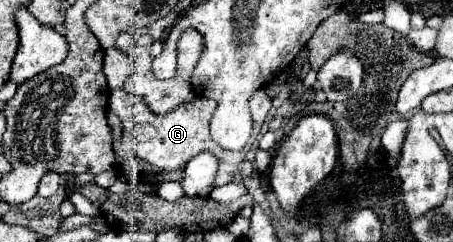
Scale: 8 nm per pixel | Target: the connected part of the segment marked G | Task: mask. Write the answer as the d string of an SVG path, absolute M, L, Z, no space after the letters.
M116 89L116 91L110 91L110 101L108 101L108 107L120 117L122 125L124 125L124 137L122 137L122 147L134 155L138 155L140 159L156 165L158 169L162 171L176 171L176 169L184 169L186 163L198 155L200 151L212 151L220 165L218 165L218 175L214 179L214 187L218 185L226 185L234 179L234 173L239 171L241 164L246 157L246 153L250 151L252 143L256 141L260 129L262 129L262 123L270 111L270 103L272 99L268 97L268 93L264 89L258 89L252 93L248 105L250 105L250 112L252 119L254 119L254 129L252 129L252 135L248 145L238 149L236 151L222 149L220 145L216 145L208 133L208 125L210 125L210 119L212 119L212 113L216 111L218 103L214 99L204 99L204 97L198 97L194 99L192 103L184 103L180 105L178 109L172 109L170 113L164 113L164 115L156 115L140 97L136 95L130 95L126 93L124 89Z

